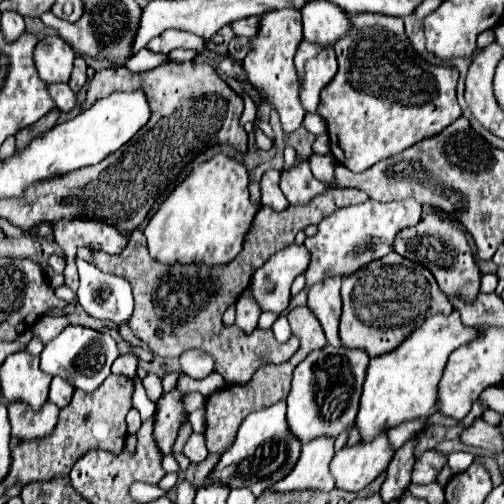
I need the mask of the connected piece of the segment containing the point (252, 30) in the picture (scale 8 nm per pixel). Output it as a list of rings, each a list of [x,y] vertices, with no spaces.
[[[250,16],[250,18],[244,18],[244,20],[238,20],[238,22],[230,22],[230,28],[234,30],[234,34],[236,36],[246,36],[246,38],[250,38],[250,36],[254,36],[256,34],[256,28],[258,28],[258,18],[254,18],[254,16]]]

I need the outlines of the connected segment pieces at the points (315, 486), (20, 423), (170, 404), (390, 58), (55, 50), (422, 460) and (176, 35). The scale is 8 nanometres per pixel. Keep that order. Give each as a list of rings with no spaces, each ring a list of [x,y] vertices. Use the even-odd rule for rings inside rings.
[[[322,436],[310,440],[302,446],[300,458],[292,472],[272,484],[272,492],[292,492],[292,490],[322,490],[334,488],[334,480],[328,472],[328,464],[334,456],[334,438]]]
[[[46,402],[40,412],[32,412],[26,404],[8,404],[8,420],[12,424],[12,434],[18,440],[44,438],[52,434],[58,420],[58,406]]]
[[[172,390],[164,394],[156,402],[156,414],[154,414],[154,440],[162,454],[170,454],[172,444],[178,434],[178,426],[182,416],[186,414],[180,404],[182,394],[178,390]]]
[[[364,14],[352,16],[352,22],[352,32],[334,44],[338,74],[320,94],[318,114],[328,122],[334,158],[352,172],[364,172],[368,166],[440,134],[462,116],[462,110],[456,100],[458,70],[428,64],[408,44],[402,18]]]
[[[46,36],[38,40],[34,48],[34,64],[40,78],[48,84],[52,82],[68,82],[72,72],[74,50],[60,36]]]
[[[428,450],[420,458],[416,458],[414,470],[412,470],[412,482],[414,484],[430,484],[436,480],[444,464],[448,462],[448,456],[438,450]]]
[[[184,30],[162,32],[152,42],[148,42],[146,48],[150,48],[152,52],[162,52],[162,54],[170,54],[174,48],[186,48],[186,50],[196,50],[196,52],[210,52],[210,46],[208,46],[206,40],[202,40],[200,36],[196,36],[192,32],[184,32]]]

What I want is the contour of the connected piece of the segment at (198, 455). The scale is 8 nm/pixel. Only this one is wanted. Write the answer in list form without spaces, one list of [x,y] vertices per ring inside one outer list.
[[[194,432],[194,434],[188,438],[188,442],[186,442],[186,450],[184,450],[184,454],[186,454],[192,462],[200,462],[200,460],[204,460],[206,454],[208,454],[206,444],[204,444],[204,434]]]

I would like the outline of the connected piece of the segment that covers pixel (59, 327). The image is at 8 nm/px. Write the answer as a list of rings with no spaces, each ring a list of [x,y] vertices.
[[[42,316],[42,318],[34,324],[32,334],[46,344],[46,342],[50,342],[54,336],[58,336],[68,324],[70,324],[70,322],[68,322],[66,316]]]

